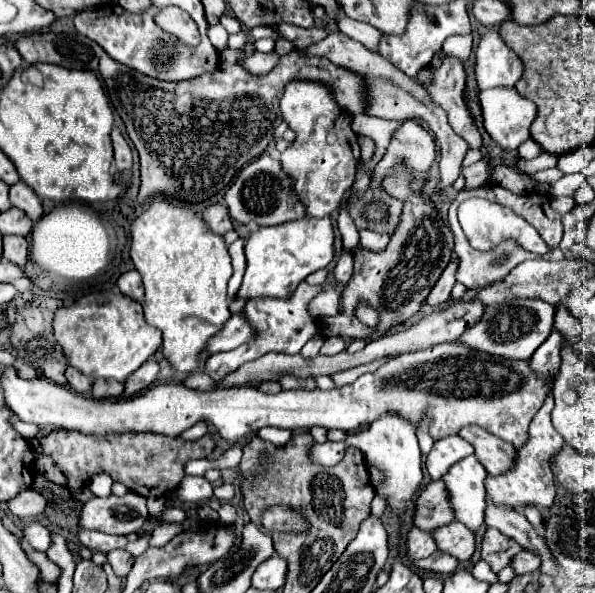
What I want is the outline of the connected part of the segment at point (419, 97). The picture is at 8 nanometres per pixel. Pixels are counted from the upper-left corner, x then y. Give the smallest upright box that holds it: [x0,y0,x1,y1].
[300,31,468,192]

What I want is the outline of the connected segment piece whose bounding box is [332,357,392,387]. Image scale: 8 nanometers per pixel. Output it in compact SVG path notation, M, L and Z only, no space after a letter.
M380 357L378 361L372 361L370 365L360 365L360 367L348 369L348 371L340 371L340 373L332 375L332 379L334 379L334 383L336 383L338 387L342 387L342 385L350 385L350 383L354 383L354 381L358 379L358 375L362 375L362 373L370 373L370 371L382 367L384 361L388 361L388 359L392 359L392 357Z

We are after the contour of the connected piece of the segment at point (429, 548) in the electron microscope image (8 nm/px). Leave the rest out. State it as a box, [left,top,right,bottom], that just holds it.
[406,529,436,561]

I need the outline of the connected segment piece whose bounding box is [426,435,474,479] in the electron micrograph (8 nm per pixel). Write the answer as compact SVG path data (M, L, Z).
M458 435L444 437L434 443L432 451L426 457L426 469L432 479L442 479L442 475L460 459L474 453L474 447Z

